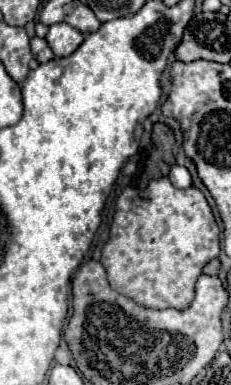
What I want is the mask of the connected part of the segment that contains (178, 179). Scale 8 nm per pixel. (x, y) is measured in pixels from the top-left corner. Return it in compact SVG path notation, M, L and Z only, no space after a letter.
M174 165L174 167L170 169L170 181L172 181L172 185L176 185L176 187L180 187L180 189L192 185L192 177L190 177L188 169L184 169L184 167L180 167L180 165Z

